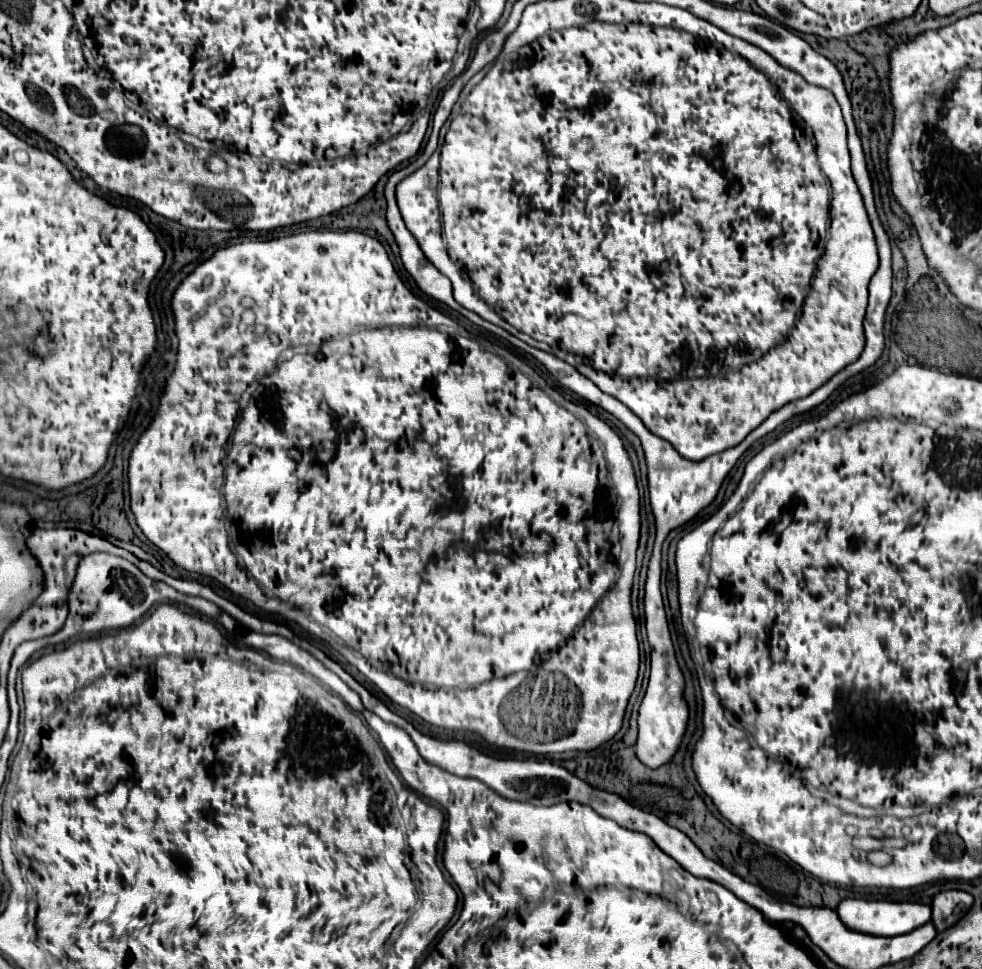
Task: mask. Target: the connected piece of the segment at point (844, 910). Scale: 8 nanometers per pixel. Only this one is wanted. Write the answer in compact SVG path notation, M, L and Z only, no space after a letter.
M848 898L842 900L840 906L836 908L840 920L850 926L850 930L862 932L862 934L872 934L872 936L900 936L916 930L918 926L926 924L932 916L932 908L926 904L914 904L914 902L884 902L884 900L858 900L858 898Z

